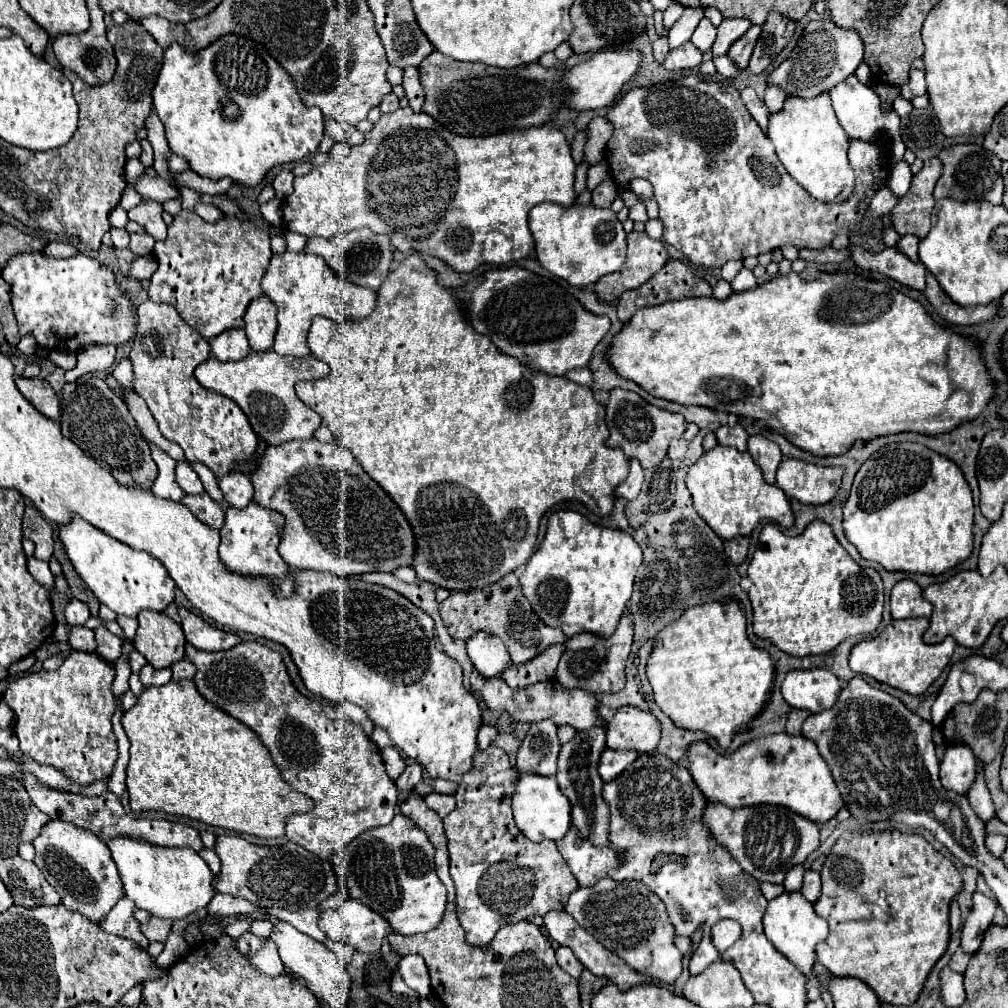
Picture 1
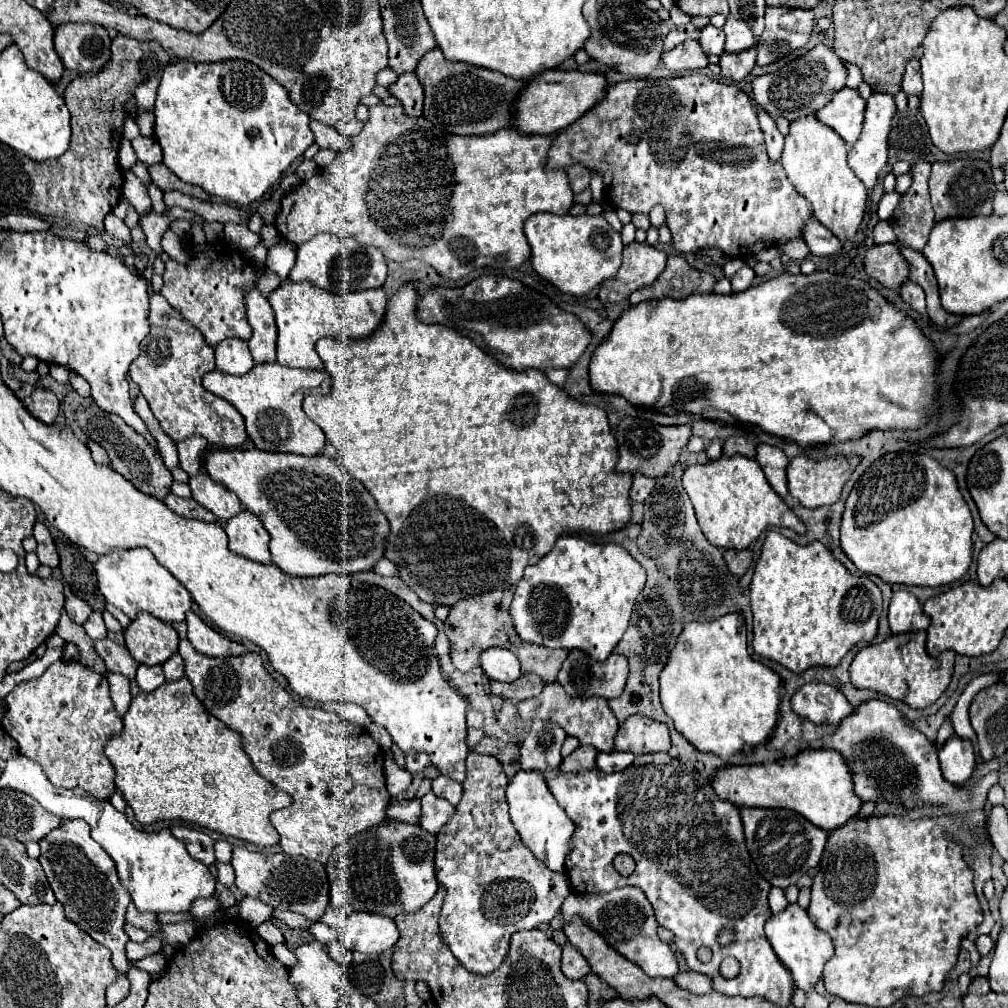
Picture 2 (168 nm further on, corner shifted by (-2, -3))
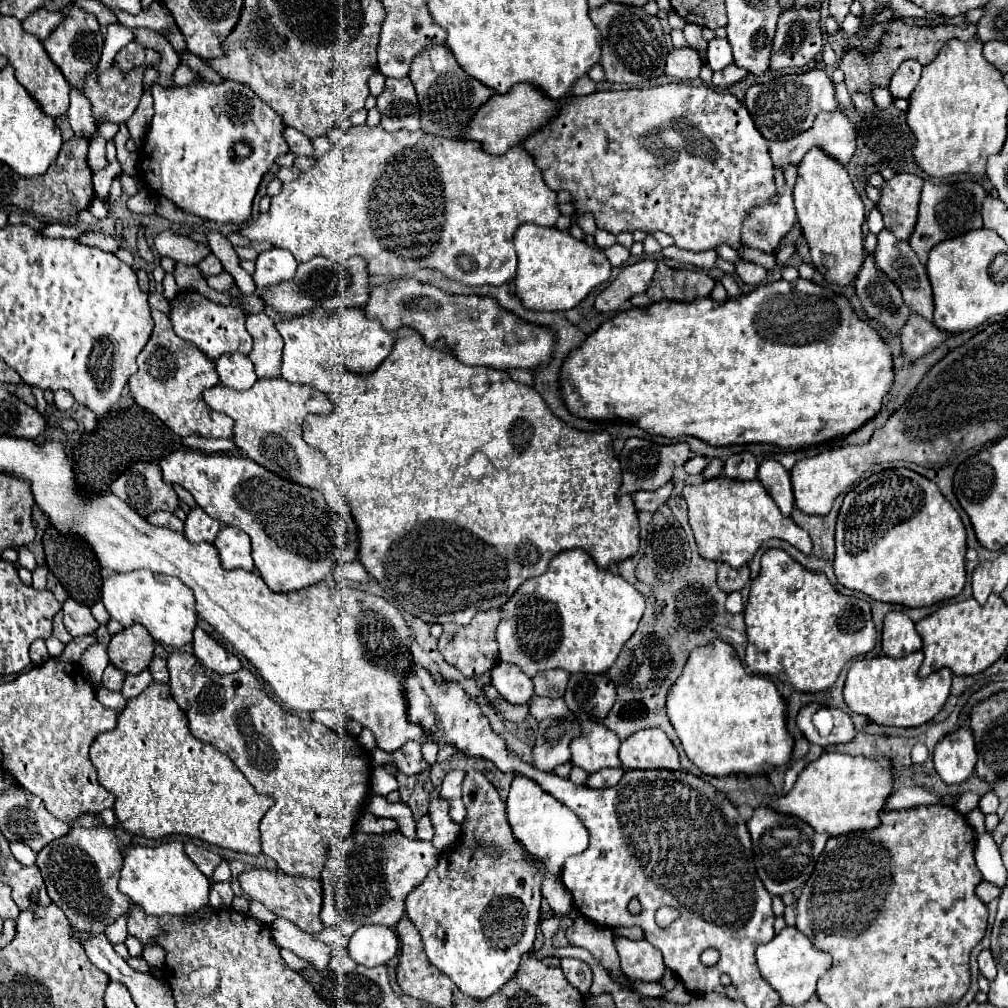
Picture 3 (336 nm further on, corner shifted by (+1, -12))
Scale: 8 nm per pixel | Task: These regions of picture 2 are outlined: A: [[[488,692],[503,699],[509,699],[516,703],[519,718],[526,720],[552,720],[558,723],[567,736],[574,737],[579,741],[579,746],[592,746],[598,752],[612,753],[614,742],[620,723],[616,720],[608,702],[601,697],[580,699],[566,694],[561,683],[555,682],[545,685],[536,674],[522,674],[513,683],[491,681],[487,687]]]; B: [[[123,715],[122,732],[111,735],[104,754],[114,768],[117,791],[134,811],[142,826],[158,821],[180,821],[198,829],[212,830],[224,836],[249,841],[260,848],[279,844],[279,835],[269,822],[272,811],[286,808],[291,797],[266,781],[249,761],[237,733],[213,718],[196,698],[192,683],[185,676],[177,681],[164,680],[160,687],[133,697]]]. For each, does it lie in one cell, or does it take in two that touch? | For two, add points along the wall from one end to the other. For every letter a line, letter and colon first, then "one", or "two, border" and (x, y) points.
A: two, border (545, 685), (538, 694), (519, 700), (516, 703)
B: one

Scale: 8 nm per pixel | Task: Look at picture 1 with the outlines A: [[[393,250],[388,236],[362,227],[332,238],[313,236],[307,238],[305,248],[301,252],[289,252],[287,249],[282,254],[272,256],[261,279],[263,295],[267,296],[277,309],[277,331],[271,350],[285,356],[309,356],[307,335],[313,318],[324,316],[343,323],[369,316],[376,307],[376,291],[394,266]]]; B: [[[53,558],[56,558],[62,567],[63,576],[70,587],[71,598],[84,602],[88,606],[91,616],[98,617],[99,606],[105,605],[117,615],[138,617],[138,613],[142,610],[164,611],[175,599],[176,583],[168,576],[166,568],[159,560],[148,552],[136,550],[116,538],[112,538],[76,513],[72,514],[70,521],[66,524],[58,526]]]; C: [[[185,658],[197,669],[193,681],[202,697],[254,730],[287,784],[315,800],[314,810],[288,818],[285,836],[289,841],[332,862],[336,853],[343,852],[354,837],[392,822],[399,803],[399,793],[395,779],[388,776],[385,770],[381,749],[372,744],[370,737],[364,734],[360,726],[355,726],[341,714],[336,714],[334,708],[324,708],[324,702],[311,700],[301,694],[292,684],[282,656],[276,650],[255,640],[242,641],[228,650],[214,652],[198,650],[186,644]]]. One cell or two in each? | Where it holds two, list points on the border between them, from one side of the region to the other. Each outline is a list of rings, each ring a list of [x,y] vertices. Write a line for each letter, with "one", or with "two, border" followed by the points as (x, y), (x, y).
A: two, border (302, 251), (315, 253), (320, 256), (343, 279), (369, 287), (375, 291)
B: two, border (55, 538), (60, 542), (73, 570), (101, 604)
C: one

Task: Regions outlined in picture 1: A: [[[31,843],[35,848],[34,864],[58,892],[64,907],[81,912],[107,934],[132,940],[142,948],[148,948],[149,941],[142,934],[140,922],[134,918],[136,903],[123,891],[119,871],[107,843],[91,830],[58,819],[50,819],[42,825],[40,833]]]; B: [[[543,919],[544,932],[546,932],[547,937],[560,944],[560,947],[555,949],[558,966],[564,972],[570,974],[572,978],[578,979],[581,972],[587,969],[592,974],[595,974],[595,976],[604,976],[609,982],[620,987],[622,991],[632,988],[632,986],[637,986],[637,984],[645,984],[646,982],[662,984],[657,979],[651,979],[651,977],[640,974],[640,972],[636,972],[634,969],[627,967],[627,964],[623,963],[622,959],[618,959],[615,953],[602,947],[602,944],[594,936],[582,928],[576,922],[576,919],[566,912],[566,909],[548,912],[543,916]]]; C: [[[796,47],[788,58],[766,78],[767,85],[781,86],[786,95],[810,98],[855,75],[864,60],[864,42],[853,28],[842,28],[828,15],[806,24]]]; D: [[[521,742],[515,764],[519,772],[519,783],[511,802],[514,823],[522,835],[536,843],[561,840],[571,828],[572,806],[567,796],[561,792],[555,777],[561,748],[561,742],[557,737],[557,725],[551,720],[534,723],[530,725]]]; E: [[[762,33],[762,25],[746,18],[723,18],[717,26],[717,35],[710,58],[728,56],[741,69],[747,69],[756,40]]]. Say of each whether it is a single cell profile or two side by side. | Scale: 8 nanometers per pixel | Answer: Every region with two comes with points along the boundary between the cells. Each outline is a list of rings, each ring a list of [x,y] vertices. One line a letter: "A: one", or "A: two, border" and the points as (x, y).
A: two, border (124, 892), (106, 914), (96, 922)
B: two, border (560, 946), (565, 945), (585, 968)
C: one
D: two, border (519, 773), (532, 772), (554, 777)
E: two, border (753, 25), (729, 46), (727, 54)

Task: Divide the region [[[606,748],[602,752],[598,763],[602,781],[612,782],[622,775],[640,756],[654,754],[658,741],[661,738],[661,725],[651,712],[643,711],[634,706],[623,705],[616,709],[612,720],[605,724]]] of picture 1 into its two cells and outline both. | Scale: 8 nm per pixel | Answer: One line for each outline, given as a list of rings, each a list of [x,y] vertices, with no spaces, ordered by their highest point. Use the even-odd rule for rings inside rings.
[[[623,705],[605,724],[605,744],[614,751],[636,751],[640,756],[654,754],[661,738],[661,725],[651,712]]]
[[[606,747],[602,752],[600,763],[598,763],[602,781],[612,782],[621,776],[622,772],[625,772],[639,757],[639,752],[636,751],[614,751]]]

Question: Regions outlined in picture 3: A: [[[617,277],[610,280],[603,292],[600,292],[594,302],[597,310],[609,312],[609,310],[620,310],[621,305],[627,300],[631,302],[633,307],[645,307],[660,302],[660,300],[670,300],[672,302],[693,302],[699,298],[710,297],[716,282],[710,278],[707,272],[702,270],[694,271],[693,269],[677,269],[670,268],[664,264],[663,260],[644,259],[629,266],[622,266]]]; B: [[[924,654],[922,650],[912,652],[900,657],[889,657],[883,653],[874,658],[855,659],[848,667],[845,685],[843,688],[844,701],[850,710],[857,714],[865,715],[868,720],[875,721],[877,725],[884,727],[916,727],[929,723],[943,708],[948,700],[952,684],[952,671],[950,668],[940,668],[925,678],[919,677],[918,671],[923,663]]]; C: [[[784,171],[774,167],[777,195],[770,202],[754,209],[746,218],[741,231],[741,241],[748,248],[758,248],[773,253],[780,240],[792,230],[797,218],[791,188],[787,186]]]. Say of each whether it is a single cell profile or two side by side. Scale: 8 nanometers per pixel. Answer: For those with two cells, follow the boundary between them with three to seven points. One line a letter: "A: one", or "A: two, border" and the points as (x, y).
A: two, border (658, 261), (652, 280), (646, 290), (633, 295), (629, 299)
B: one
C: one

